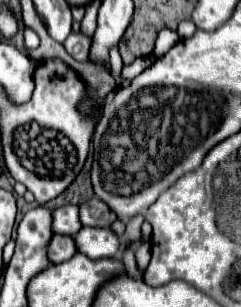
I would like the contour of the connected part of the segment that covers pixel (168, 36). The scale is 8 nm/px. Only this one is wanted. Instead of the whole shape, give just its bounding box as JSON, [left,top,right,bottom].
[153,30,179,56]

